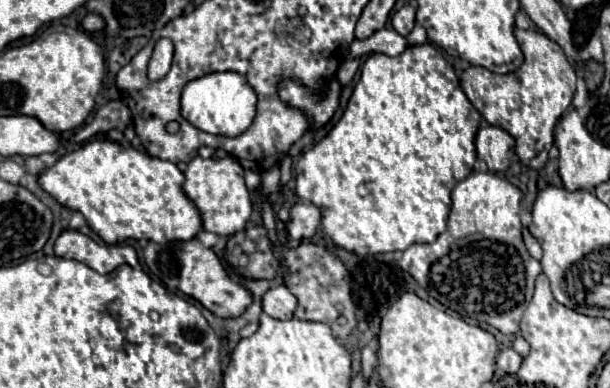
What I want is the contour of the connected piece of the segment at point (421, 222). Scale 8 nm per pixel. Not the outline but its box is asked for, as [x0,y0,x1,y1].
[297,43,481,257]

